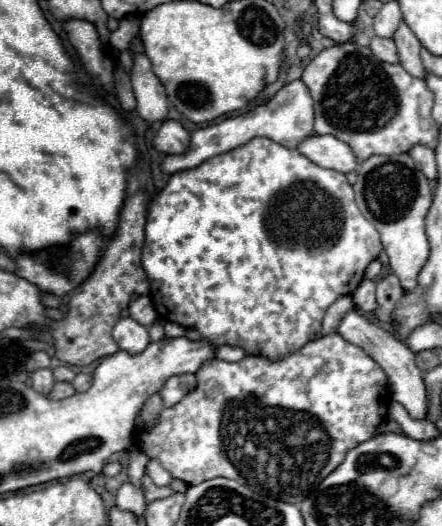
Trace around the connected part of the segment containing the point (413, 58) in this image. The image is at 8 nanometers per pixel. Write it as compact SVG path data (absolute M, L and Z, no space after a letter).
M401 20L397 32L393 34L393 40L397 44L397 52L401 58L401 66L417 78L425 78L425 68L421 64L419 58L419 50L421 50L421 42L415 38L415 34L411 32L411 28Z

